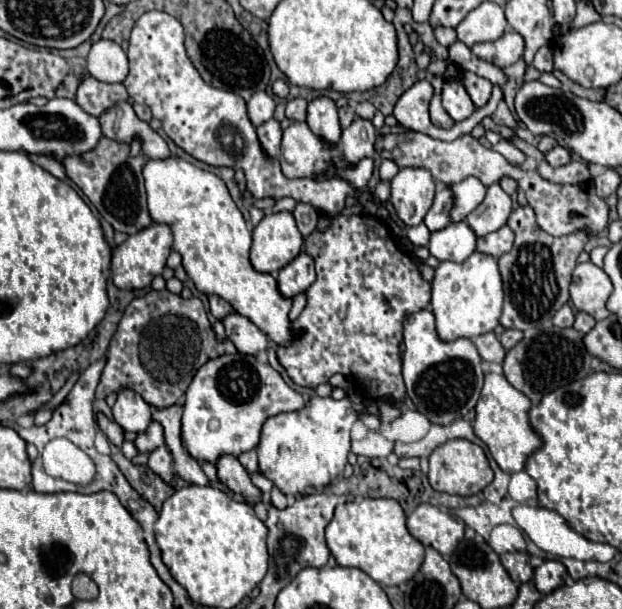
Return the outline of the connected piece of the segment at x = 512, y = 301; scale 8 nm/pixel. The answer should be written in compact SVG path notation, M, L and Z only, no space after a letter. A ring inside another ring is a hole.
M531 206L515 208L509 216L507 226L515 232L515 246L509 254L503 254L499 258L499 270L505 288L505 306L501 324L503 328L541 330L551 322L553 314L563 304L569 302L571 272L575 268L575 260L589 242L589 232L579 230L575 234L555 238L537 226L535 212Z

